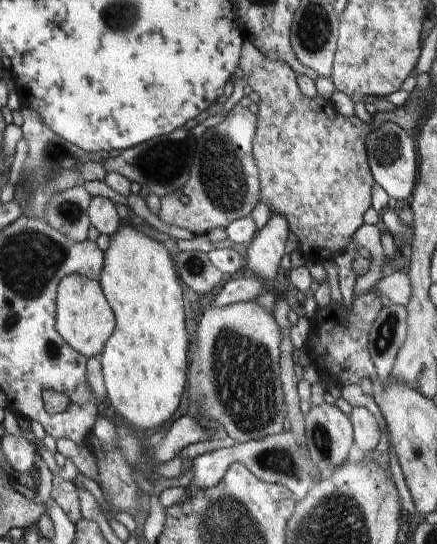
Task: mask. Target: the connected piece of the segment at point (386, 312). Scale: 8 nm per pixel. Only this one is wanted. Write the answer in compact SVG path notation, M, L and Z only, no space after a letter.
M393 303L383 305L368 334L368 352L383 386L389 384L389 376L395 358L407 338L406 307Z

